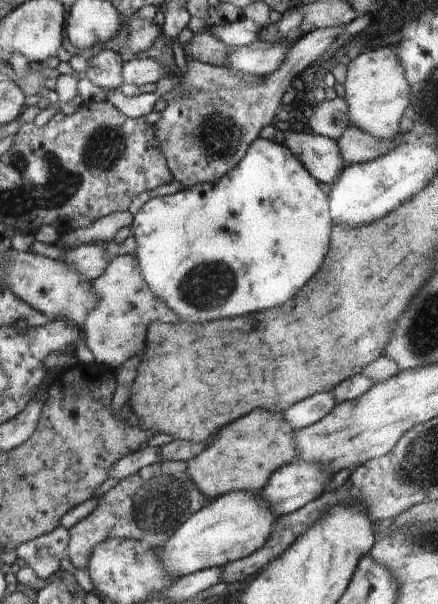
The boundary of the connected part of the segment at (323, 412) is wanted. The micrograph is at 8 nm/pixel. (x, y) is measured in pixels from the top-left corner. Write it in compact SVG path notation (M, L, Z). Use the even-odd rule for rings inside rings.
M331 391L317 392L299 403L293 403L293 406L282 412L281 416L285 418L285 422L291 428L301 429L319 422L321 418L325 418L337 404L339 402L335 400Z

